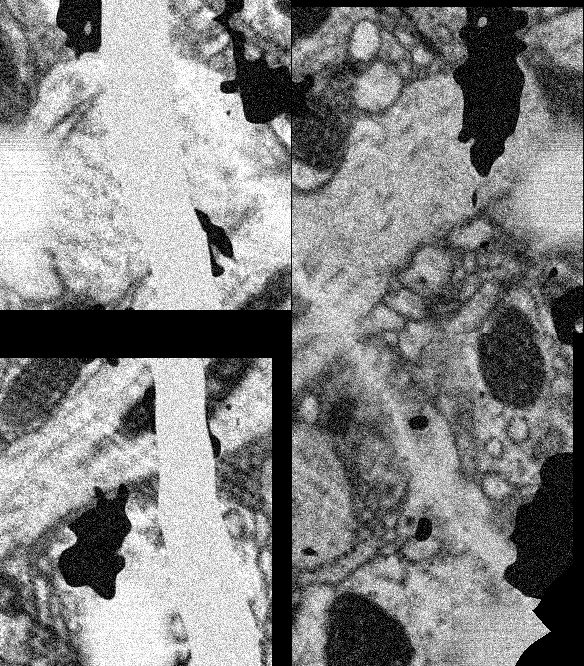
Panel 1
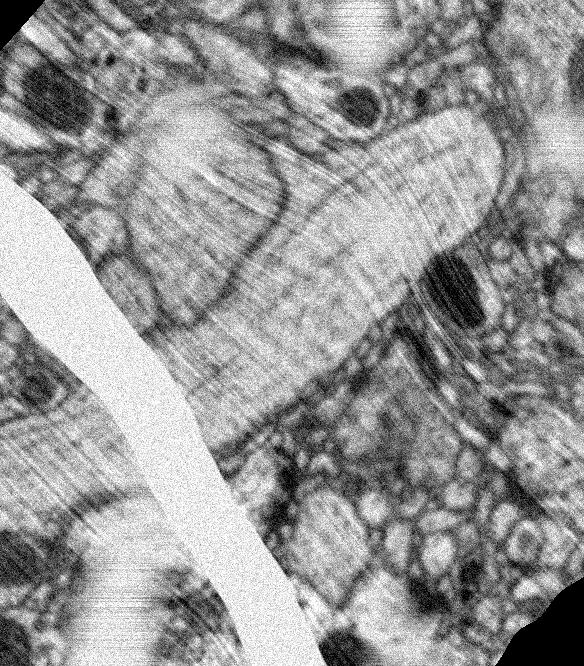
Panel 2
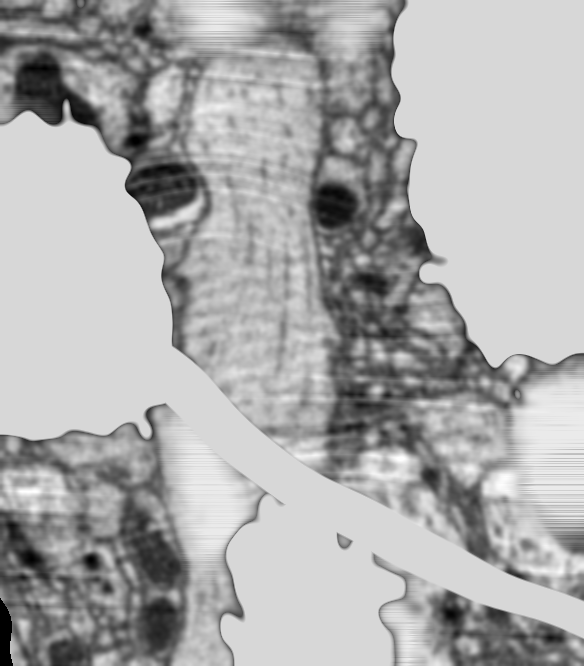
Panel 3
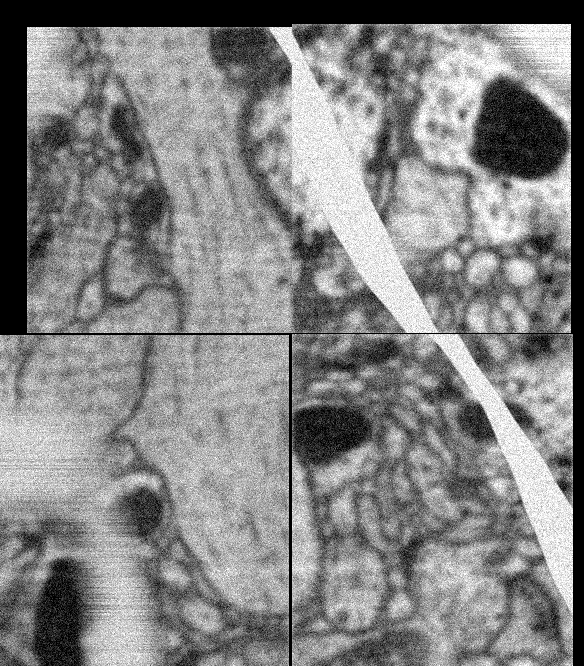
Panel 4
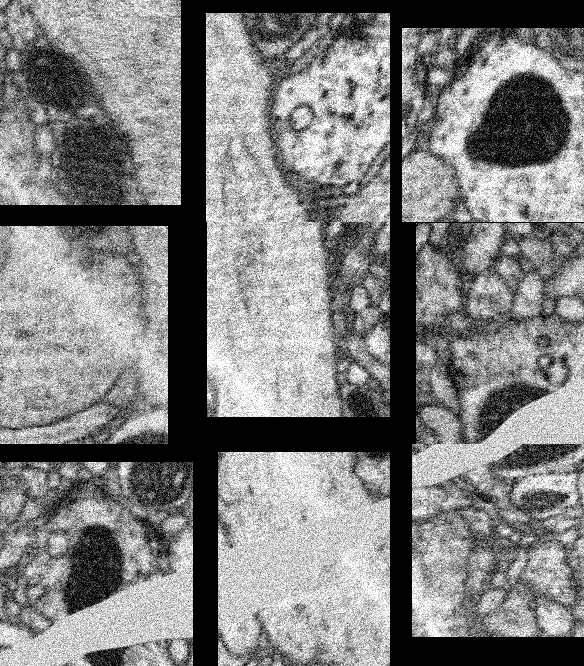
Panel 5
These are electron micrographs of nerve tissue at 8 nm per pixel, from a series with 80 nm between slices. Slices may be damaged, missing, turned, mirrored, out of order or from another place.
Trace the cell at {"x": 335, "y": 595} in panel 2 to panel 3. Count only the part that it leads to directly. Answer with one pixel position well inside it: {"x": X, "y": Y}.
{"x": 463, "y": 431}

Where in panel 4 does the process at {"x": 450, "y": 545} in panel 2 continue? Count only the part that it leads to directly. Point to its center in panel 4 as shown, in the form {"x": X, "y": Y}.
{"x": 520, "y": 273}

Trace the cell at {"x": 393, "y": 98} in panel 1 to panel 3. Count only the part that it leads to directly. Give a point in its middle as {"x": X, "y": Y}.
{"x": 164, "y": 91}

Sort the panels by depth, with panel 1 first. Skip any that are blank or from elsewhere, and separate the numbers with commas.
1, 5, 3, 4, 2

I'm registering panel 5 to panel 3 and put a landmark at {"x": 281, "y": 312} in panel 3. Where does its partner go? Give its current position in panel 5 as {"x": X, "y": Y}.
{"x": 287, "y": 301}

